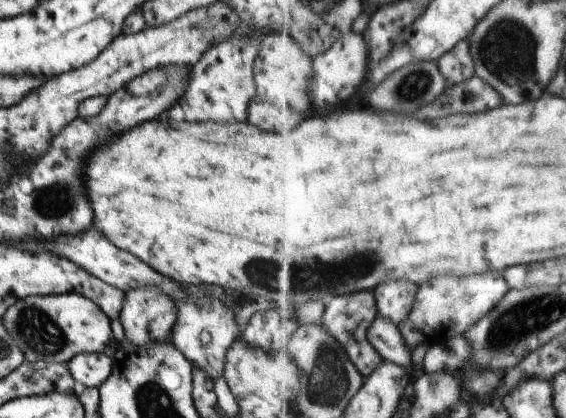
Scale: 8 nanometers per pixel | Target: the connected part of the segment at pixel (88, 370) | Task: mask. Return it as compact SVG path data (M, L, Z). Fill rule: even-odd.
M98 353L79 354L68 361L68 367L79 388L98 388L111 375L113 360Z

